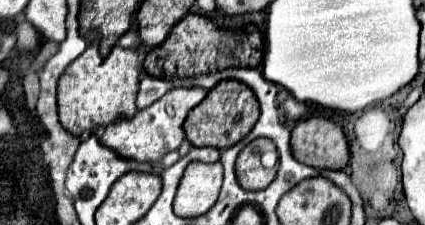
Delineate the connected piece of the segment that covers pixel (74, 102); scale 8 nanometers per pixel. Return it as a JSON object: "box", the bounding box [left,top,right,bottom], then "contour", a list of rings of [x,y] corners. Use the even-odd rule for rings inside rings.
{"box":[57,42,141,136],"contour":[[[93,42],[61,76],[57,86],[57,106],[61,124],[75,136],[85,132],[95,132],[111,124],[115,118],[131,118],[135,108],[135,98],[139,90],[141,62],[135,50],[113,46],[107,56],[101,56],[97,42]]]}

